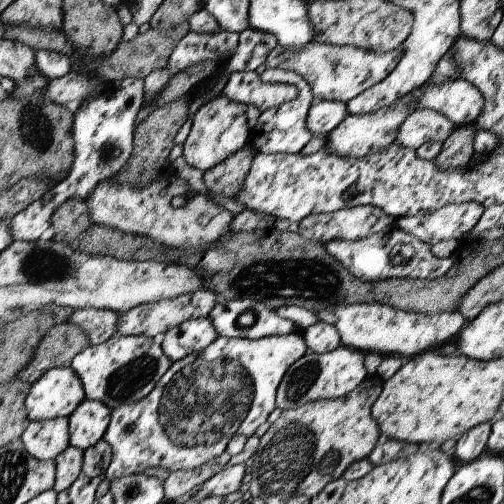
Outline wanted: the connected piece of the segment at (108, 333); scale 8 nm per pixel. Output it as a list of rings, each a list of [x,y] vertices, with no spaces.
[[[76,309],[68,318],[68,323],[81,327],[90,344],[98,345],[116,333],[118,315],[107,309]]]

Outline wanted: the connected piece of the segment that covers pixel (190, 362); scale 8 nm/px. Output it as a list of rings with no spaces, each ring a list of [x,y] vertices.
[[[302,332],[262,339],[218,337],[201,352],[175,361],[156,387],[139,402],[125,403],[111,410],[103,440],[111,447],[111,462],[103,475],[109,481],[161,467],[171,472],[194,470],[220,456],[234,436],[253,436],[276,409],[276,395],[286,372],[307,350]]]

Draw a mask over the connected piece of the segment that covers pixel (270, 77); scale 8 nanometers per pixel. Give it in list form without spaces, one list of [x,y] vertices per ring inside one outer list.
[[[270,68],[264,70],[259,76],[264,83],[292,85],[298,90],[298,95],[289,102],[283,103],[278,107],[268,108],[263,111],[256,122],[250,128],[250,138],[248,144],[252,144],[260,153],[293,154],[300,153],[306,144],[313,138],[312,134],[306,129],[306,116],[312,104],[316,102],[310,86],[306,80],[293,71],[284,71],[280,68]]]

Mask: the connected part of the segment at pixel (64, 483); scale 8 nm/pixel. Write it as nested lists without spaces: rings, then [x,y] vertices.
[[[69,445],[64,452],[60,452],[55,459],[55,486],[56,493],[67,490],[77,479],[83,475],[83,451]]]

